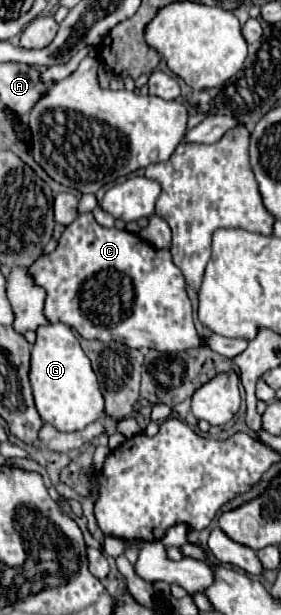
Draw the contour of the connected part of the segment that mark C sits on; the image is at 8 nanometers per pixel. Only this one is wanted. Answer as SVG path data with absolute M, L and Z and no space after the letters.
M91 212L79 214L77 220L65 228L63 236L59 238L59 246L29 266L29 274L47 290L45 316L49 322L63 322L75 328L83 338L101 342L115 340L127 344L129 348L153 348L159 352L183 352L205 346L205 338L197 334L191 318L185 278L173 264L169 250L157 250L141 236L127 230L105 228L93 218Z

